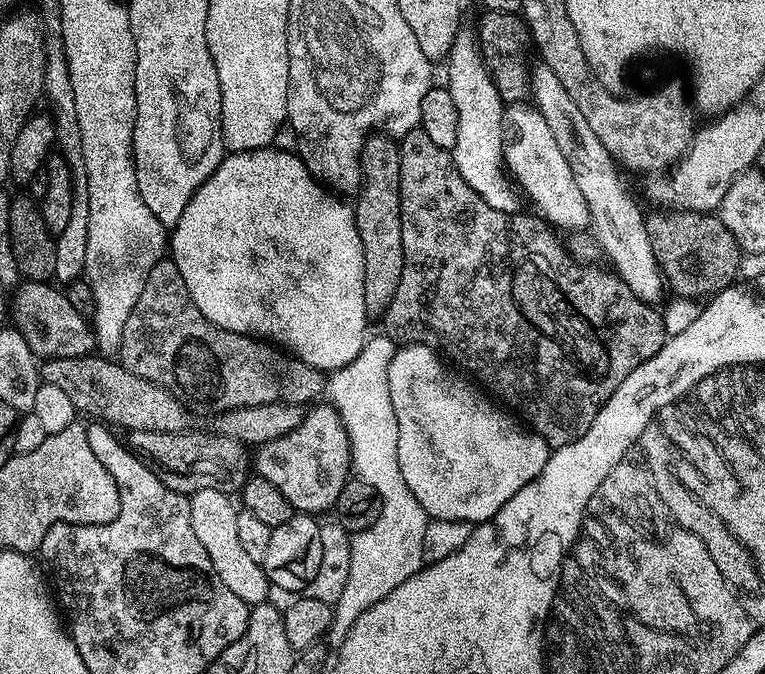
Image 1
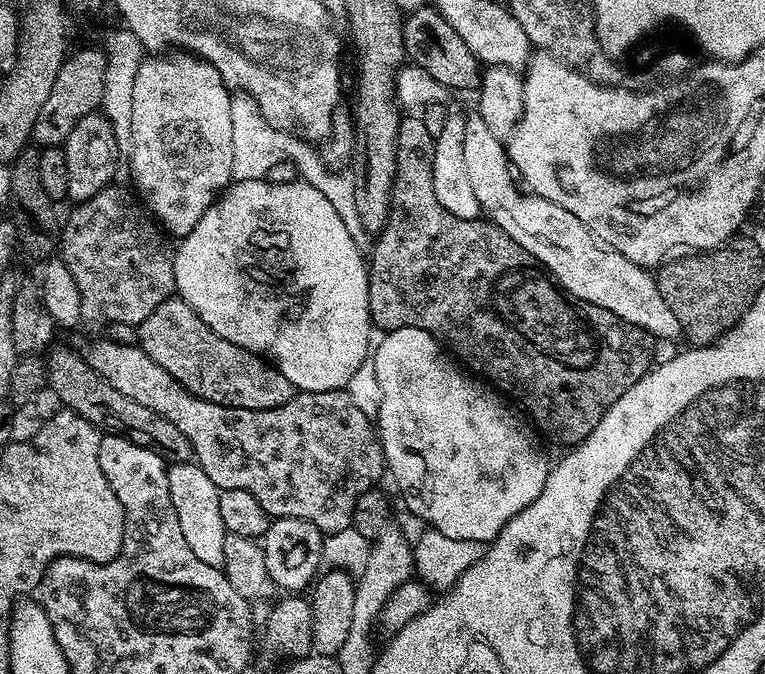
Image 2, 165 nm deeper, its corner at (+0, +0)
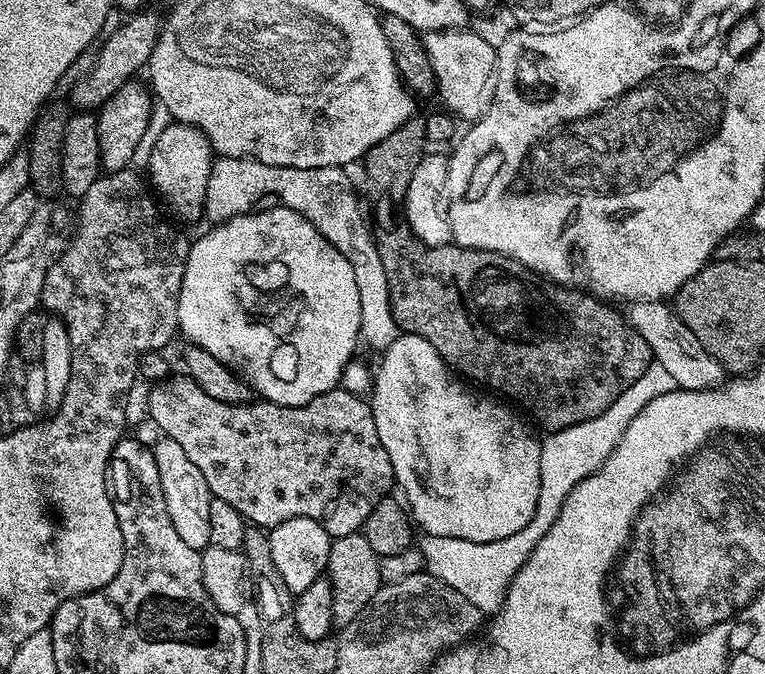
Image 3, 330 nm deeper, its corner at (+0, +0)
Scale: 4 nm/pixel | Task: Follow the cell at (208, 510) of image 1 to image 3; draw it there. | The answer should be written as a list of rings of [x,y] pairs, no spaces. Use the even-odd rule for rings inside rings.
[[[160,438],[157,444],[151,445],[154,462],[158,466],[158,478],[162,482],[162,494],[166,498],[166,510],[170,510],[170,522],[174,522],[174,530],[178,530],[178,538],[186,542],[186,546],[203,550],[212,543],[210,538],[210,502],[212,491],[206,486],[206,478],[202,478],[202,470],[190,462],[178,442]]]

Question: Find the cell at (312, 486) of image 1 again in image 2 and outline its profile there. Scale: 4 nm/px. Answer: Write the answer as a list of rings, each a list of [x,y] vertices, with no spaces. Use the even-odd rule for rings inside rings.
[[[103,338],[103,340],[94,341],[93,344],[89,346],[88,352],[85,351],[83,353],[83,357],[86,363],[88,363],[98,375],[104,376],[106,382],[110,386],[114,386],[114,390],[119,390],[121,394],[126,394],[126,398],[134,398],[134,402],[142,402],[142,406],[146,406],[150,410],[162,414],[162,418],[174,422],[176,429],[182,434],[186,434],[186,438],[192,447],[192,455],[195,463],[199,464],[202,471],[206,474],[206,478],[210,478],[210,482],[214,482],[216,487],[221,490],[250,490],[250,494],[254,494],[254,498],[258,498],[262,510],[266,510],[269,517],[279,518],[285,516],[286,518],[309,520],[322,534],[346,530],[352,527],[354,506],[358,502],[360,495],[363,492],[368,492],[371,488],[377,487],[377,485],[381,483],[379,481],[380,475],[385,475],[386,465],[384,462],[384,448],[380,444],[380,437],[377,429],[374,427],[370,417],[366,414],[362,414],[362,410],[358,410],[358,406],[354,406],[354,402],[348,397],[347,391],[297,391],[290,402],[286,402],[277,408],[227,408],[225,404],[215,404],[214,402],[203,400],[187,392],[177,380],[170,378],[170,374],[166,374],[166,370],[162,370],[162,366],[158,366],[158,362],[154,362],[154,358],[147,356],[147,354],[135,344],[120,345],[109,338]]]

